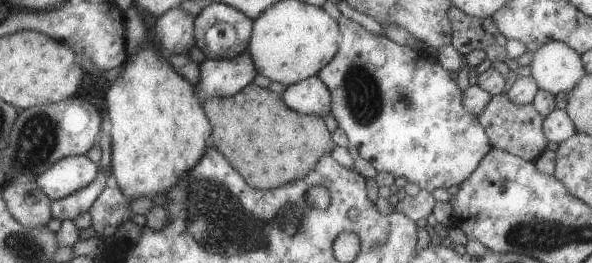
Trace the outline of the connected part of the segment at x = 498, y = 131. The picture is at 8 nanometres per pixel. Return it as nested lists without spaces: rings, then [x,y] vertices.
[[[504,93],[491,96],[488,105],[477,115],[491,148],[509,153],[527,162],[533,162],[546,147],[543,134],[543,117],[530,104],[512,103]]]

